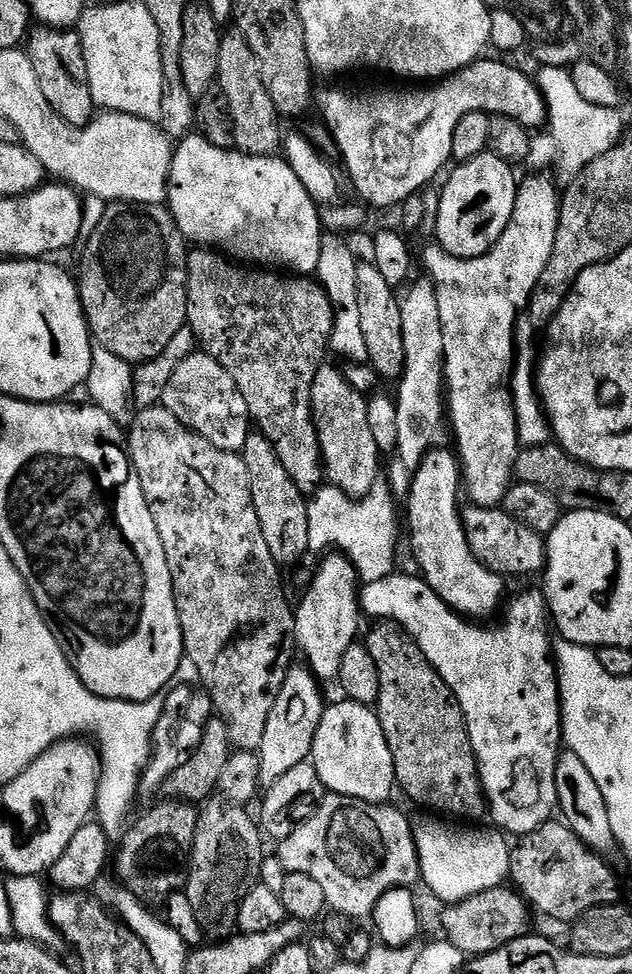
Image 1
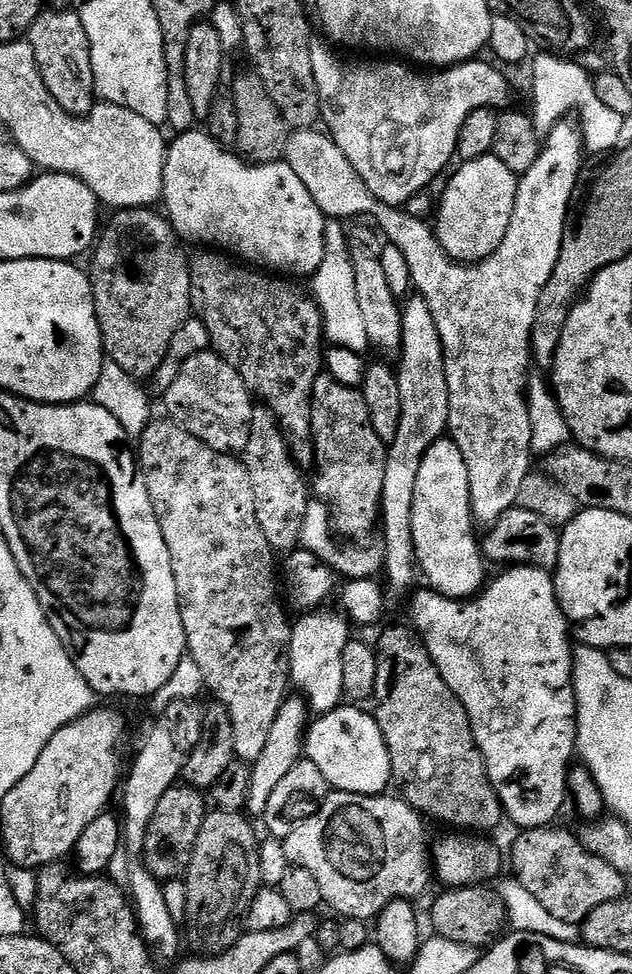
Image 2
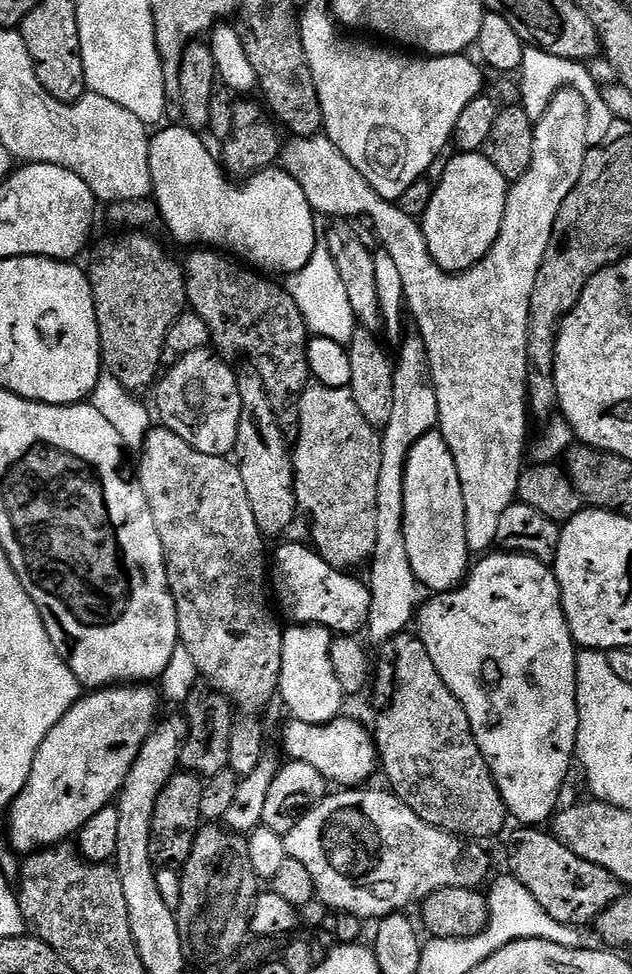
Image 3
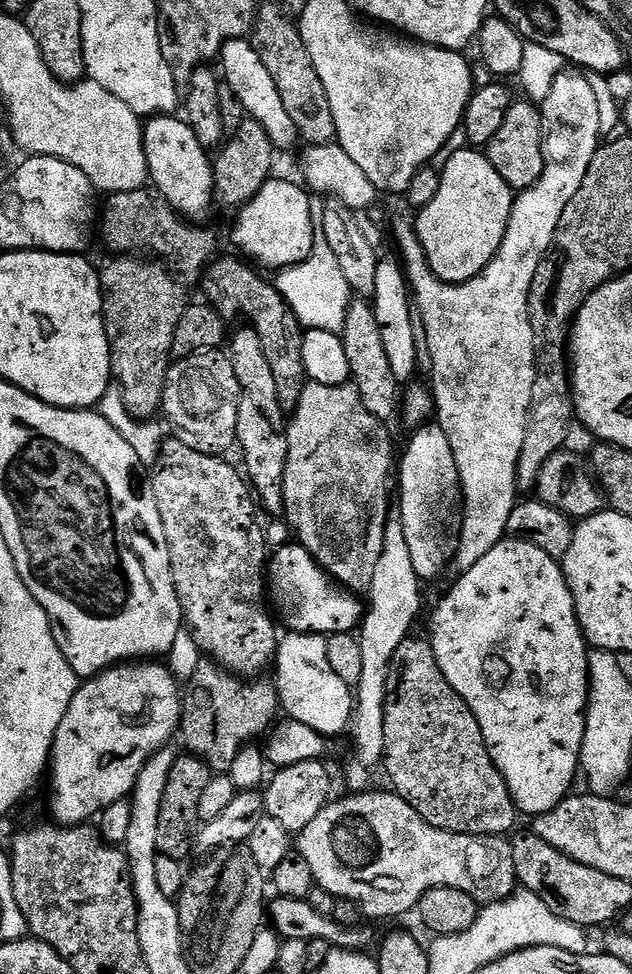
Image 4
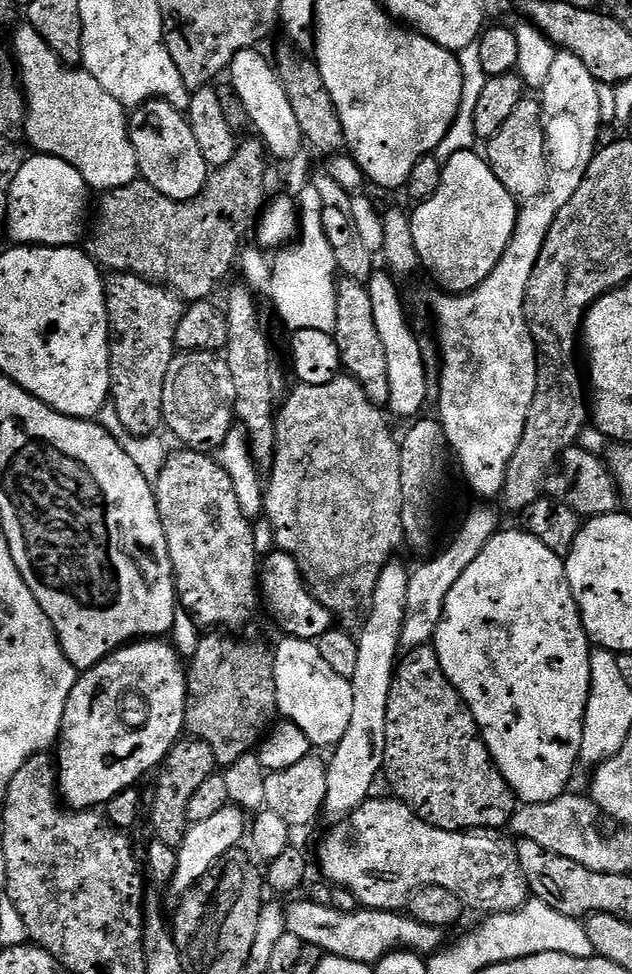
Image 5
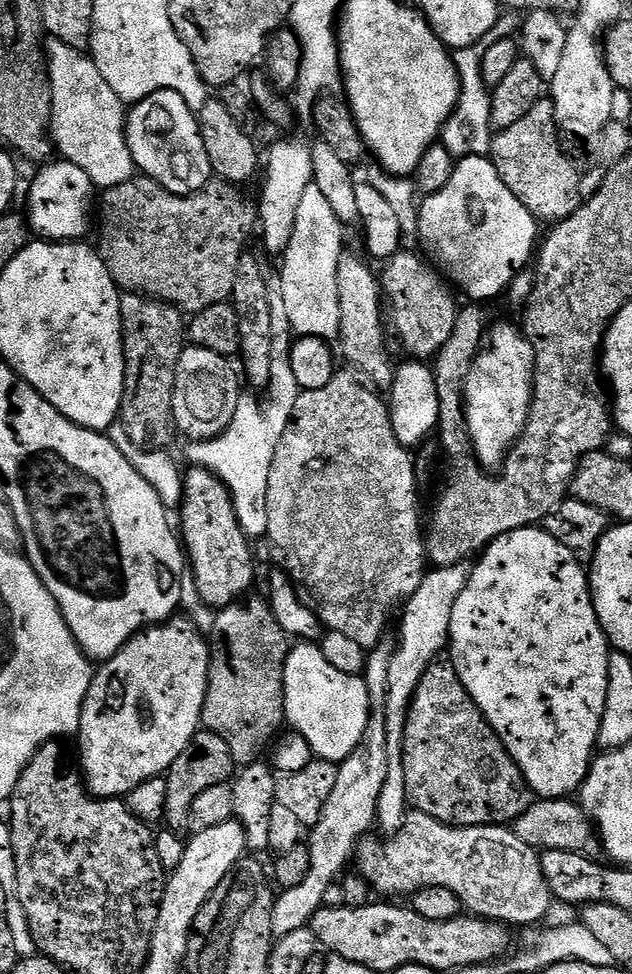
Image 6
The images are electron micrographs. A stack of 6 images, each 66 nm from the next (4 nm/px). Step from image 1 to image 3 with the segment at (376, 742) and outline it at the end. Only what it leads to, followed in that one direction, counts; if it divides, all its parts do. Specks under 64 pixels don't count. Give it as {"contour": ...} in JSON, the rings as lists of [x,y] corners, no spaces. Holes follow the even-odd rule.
{"contour":[[[348,714],[341,715],[329,724],[307,724],[295,718],[289,721],[284,728],[284,752],[289,761],[297,760],[306,762],[306,766],[314,766],[314,770],[318,770],[318,774],[322,774],[325,780],[344,790],[367,785],[371,781],[368,779],[378,772],[378,753],[373,733],[369,729],[367,732],[358,721],[351,720]]]}

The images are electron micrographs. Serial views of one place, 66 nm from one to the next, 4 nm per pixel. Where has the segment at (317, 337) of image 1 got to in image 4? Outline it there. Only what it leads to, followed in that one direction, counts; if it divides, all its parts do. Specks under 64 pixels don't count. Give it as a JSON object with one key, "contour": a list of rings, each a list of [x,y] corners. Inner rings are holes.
{"contour":[[[213,259],[203,277],[204,292],[207,303],[215,308],[220,316],[245,316],[256,337],[260,339],[266,362],[270,362],[270,371],[274,374],[274,386],[277,387],[280,407],[285,410],[295,409],[298,398],[306,383],[300,343],[302,327],[288,303],[280,295],[275,283],[263,280],[255,267],[249,266],[243,259]],[[244,264],[245,265],[244,265]],[[250,267],[250,268],[247,268]]]}

